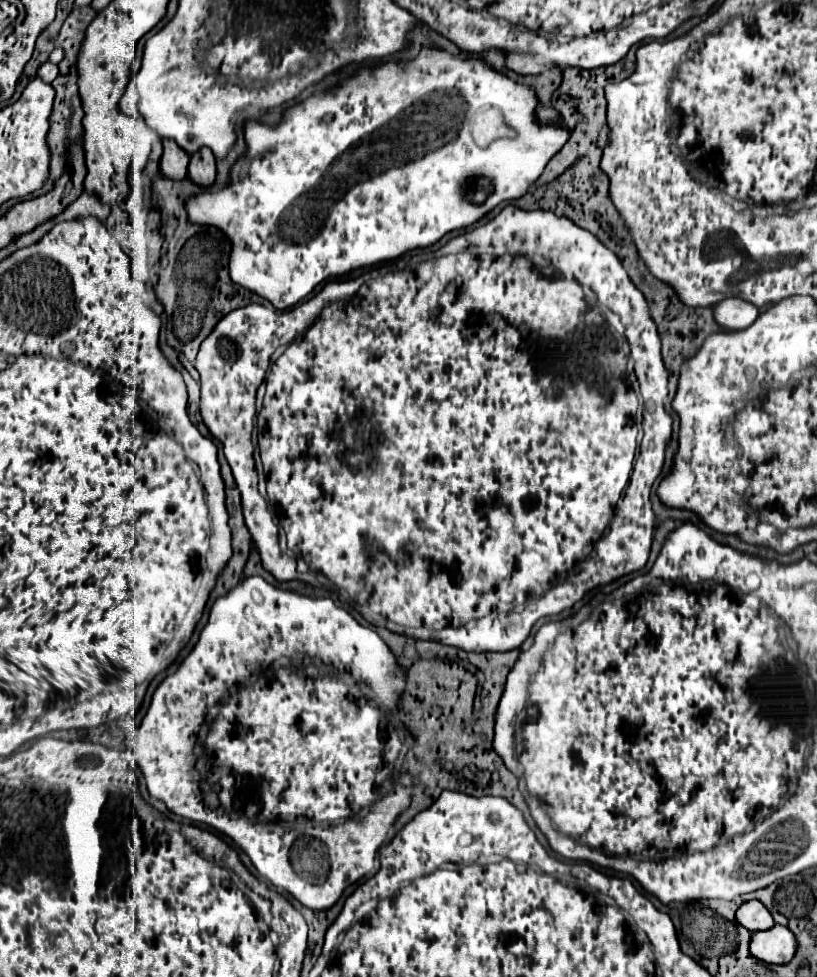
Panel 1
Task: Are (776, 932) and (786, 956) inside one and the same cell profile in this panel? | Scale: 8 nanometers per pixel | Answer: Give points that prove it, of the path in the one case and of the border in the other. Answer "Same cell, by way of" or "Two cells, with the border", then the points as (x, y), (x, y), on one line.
Same cell, by way of (787, 942)

